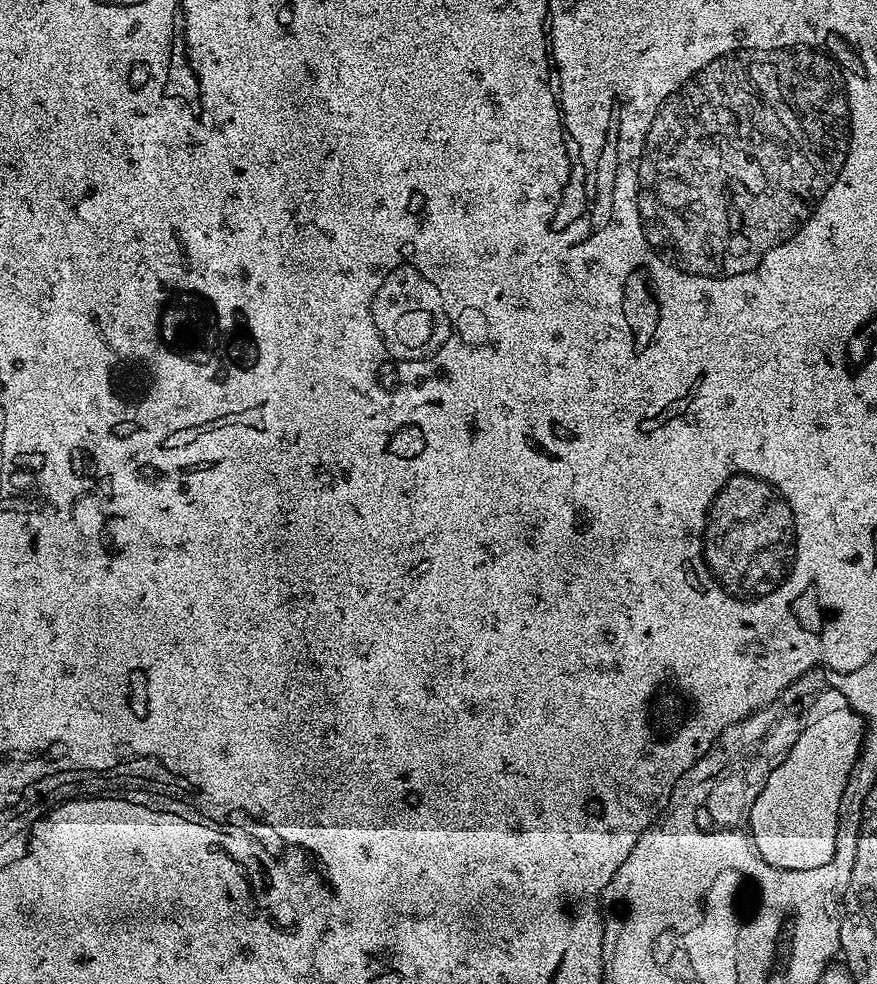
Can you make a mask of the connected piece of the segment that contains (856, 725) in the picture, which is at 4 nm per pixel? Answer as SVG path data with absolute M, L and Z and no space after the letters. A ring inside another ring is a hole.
M831 692L813 711L813 718L798 734L797 741L790 748L787 761L777 771L763 777L762 794L754 802L752 820L746 826L752 832L752 844L757 857L770 862L772 869L814 870L820 866L820 852L835 852L835 835L838 834L839 820L844 803L844 791L852 774L852 756L856 756L856 744L860 744L860 720L848 712L848 704L840 700L840 694ZM812 816L820 824L812 824ZM808 836L820 836L816 844Z

